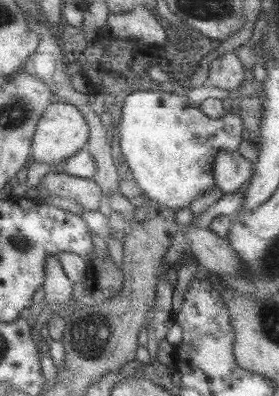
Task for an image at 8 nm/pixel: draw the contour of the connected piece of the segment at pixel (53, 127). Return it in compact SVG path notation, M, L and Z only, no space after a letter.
M55 98L47 105L46 114L34 134L33 162L58 165L61 161L67 161L87 145L89 137L90 128L83 113L76 106Z

